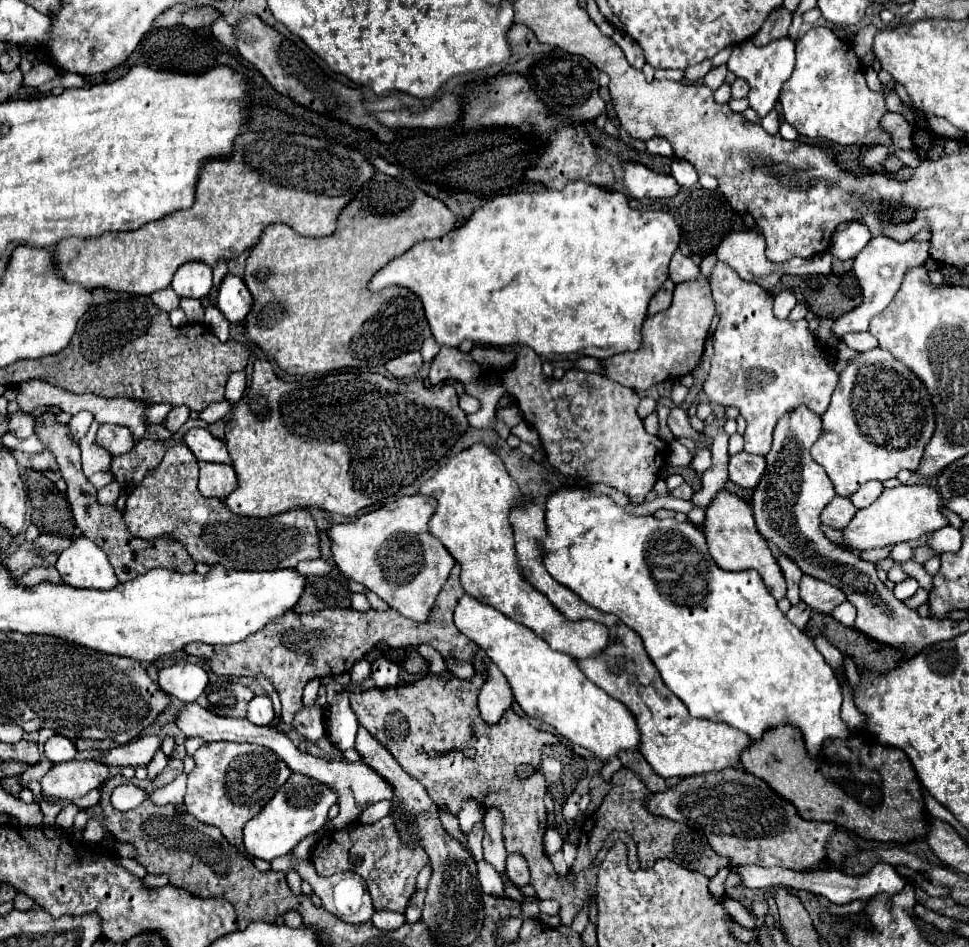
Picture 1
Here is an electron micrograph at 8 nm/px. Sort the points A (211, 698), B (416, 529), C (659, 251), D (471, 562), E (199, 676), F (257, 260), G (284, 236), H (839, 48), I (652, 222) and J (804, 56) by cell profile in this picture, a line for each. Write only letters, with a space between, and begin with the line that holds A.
A
B
C I
D
E
F G
H J

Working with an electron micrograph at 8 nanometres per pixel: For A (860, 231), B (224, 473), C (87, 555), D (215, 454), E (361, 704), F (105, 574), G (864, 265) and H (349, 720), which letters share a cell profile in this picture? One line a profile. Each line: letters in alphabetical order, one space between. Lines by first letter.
A
B
C F
D
E
G
H

